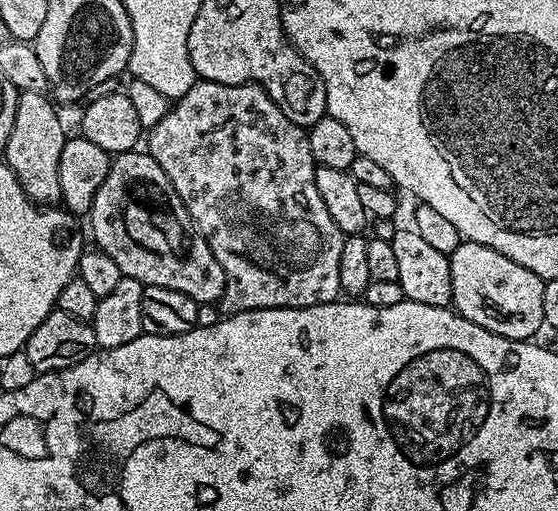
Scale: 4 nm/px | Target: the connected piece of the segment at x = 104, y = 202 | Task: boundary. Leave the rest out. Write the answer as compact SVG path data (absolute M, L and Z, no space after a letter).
M134 149L132 151L118 152L109 164L109 171L100 187L96 189L94 199L92 201L91 210L87 215L87 221L91 223L91 231L93 233L94 244L107 253L112 261L115 261L124 278L137 280L144 287L162 287L163 289L175 289L179 293L187 293L187 297L191 297L199 303L217 303L225 294L225 274L219 265L219 261L215 257L215 253L211 253L211 249L207 245L207 241L201 236L201 232L197 230L193 223L193 218L187 213L187 209L183 205L183 201L179 197L179 193L175 193L175 189L171 185L171 181L167 177L167 173L163 173L163 169L159 165L159 161L155 161L155 157L151 157L147 151Z

